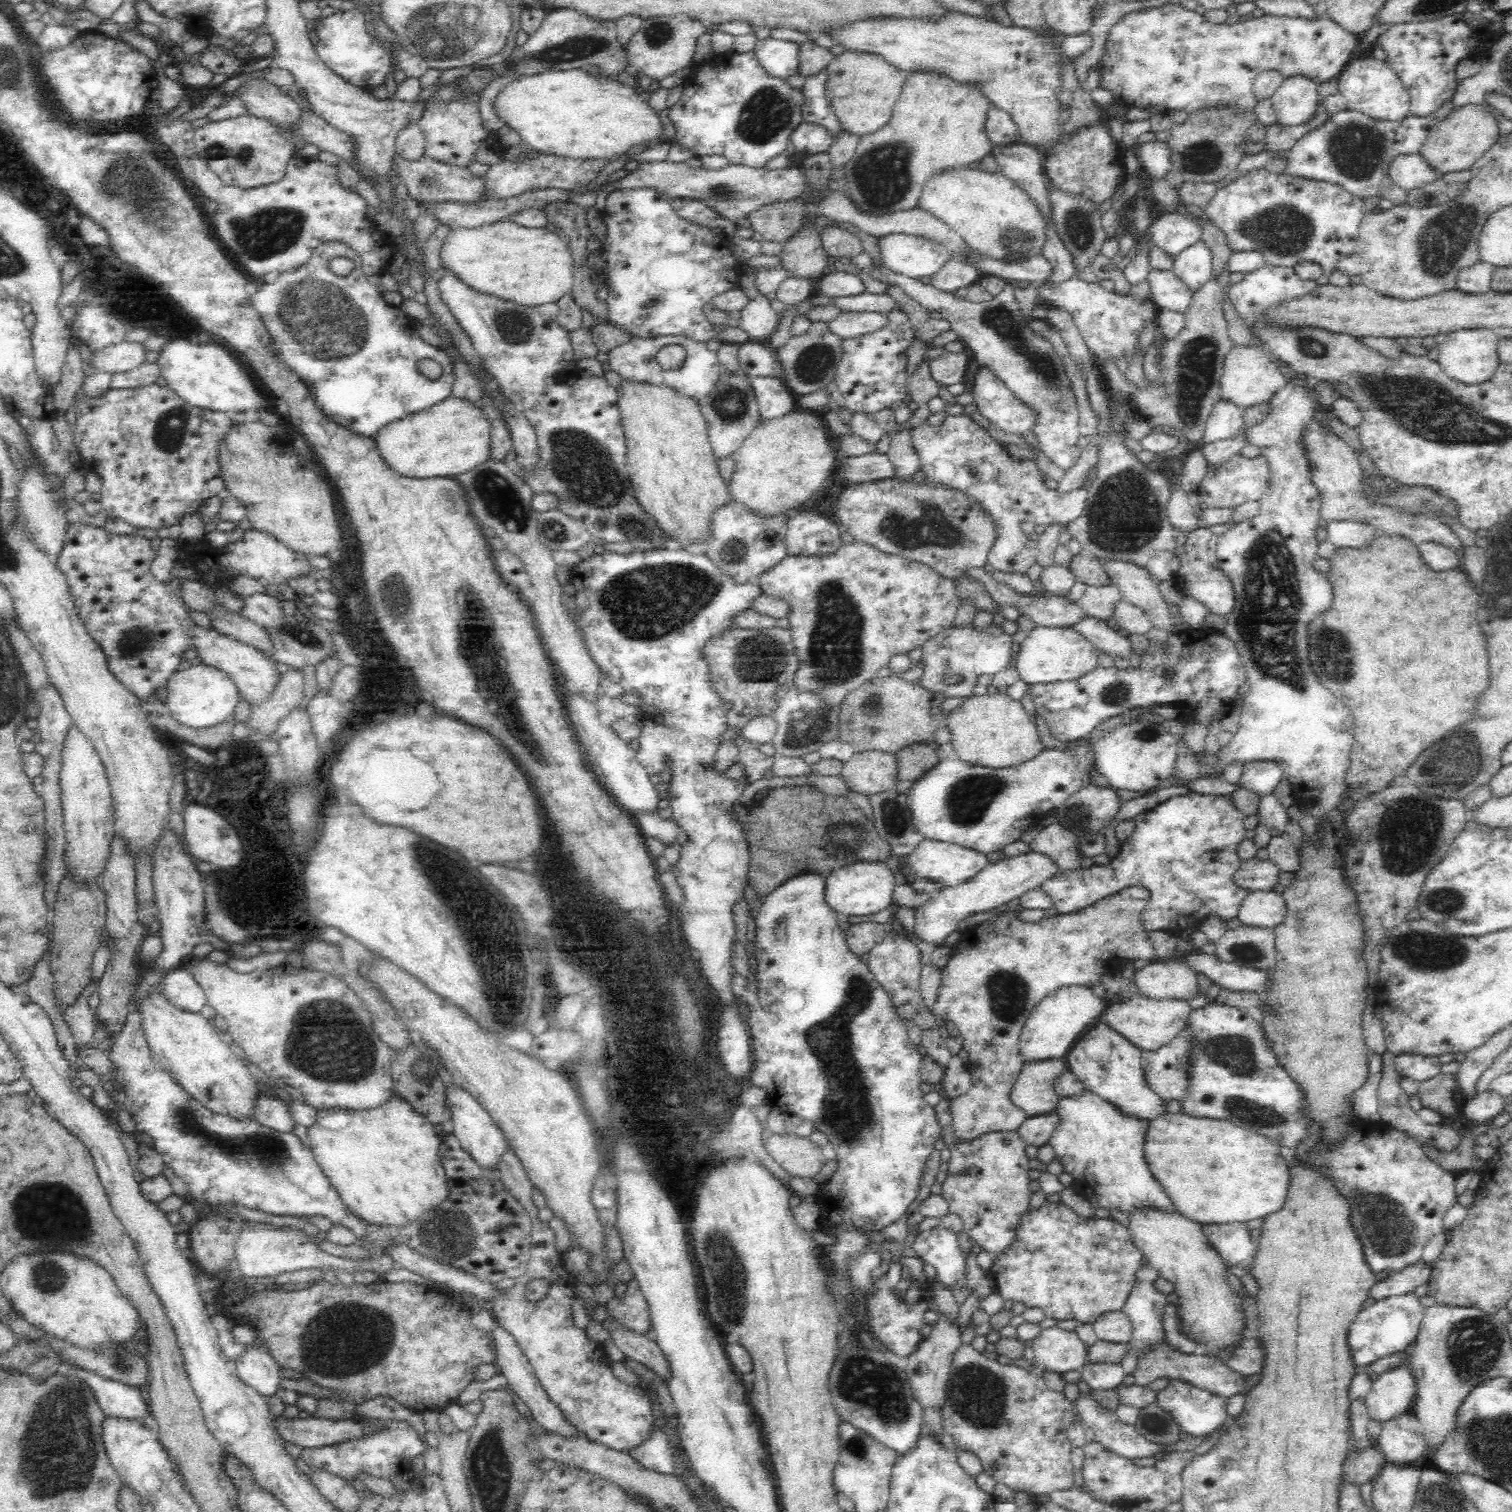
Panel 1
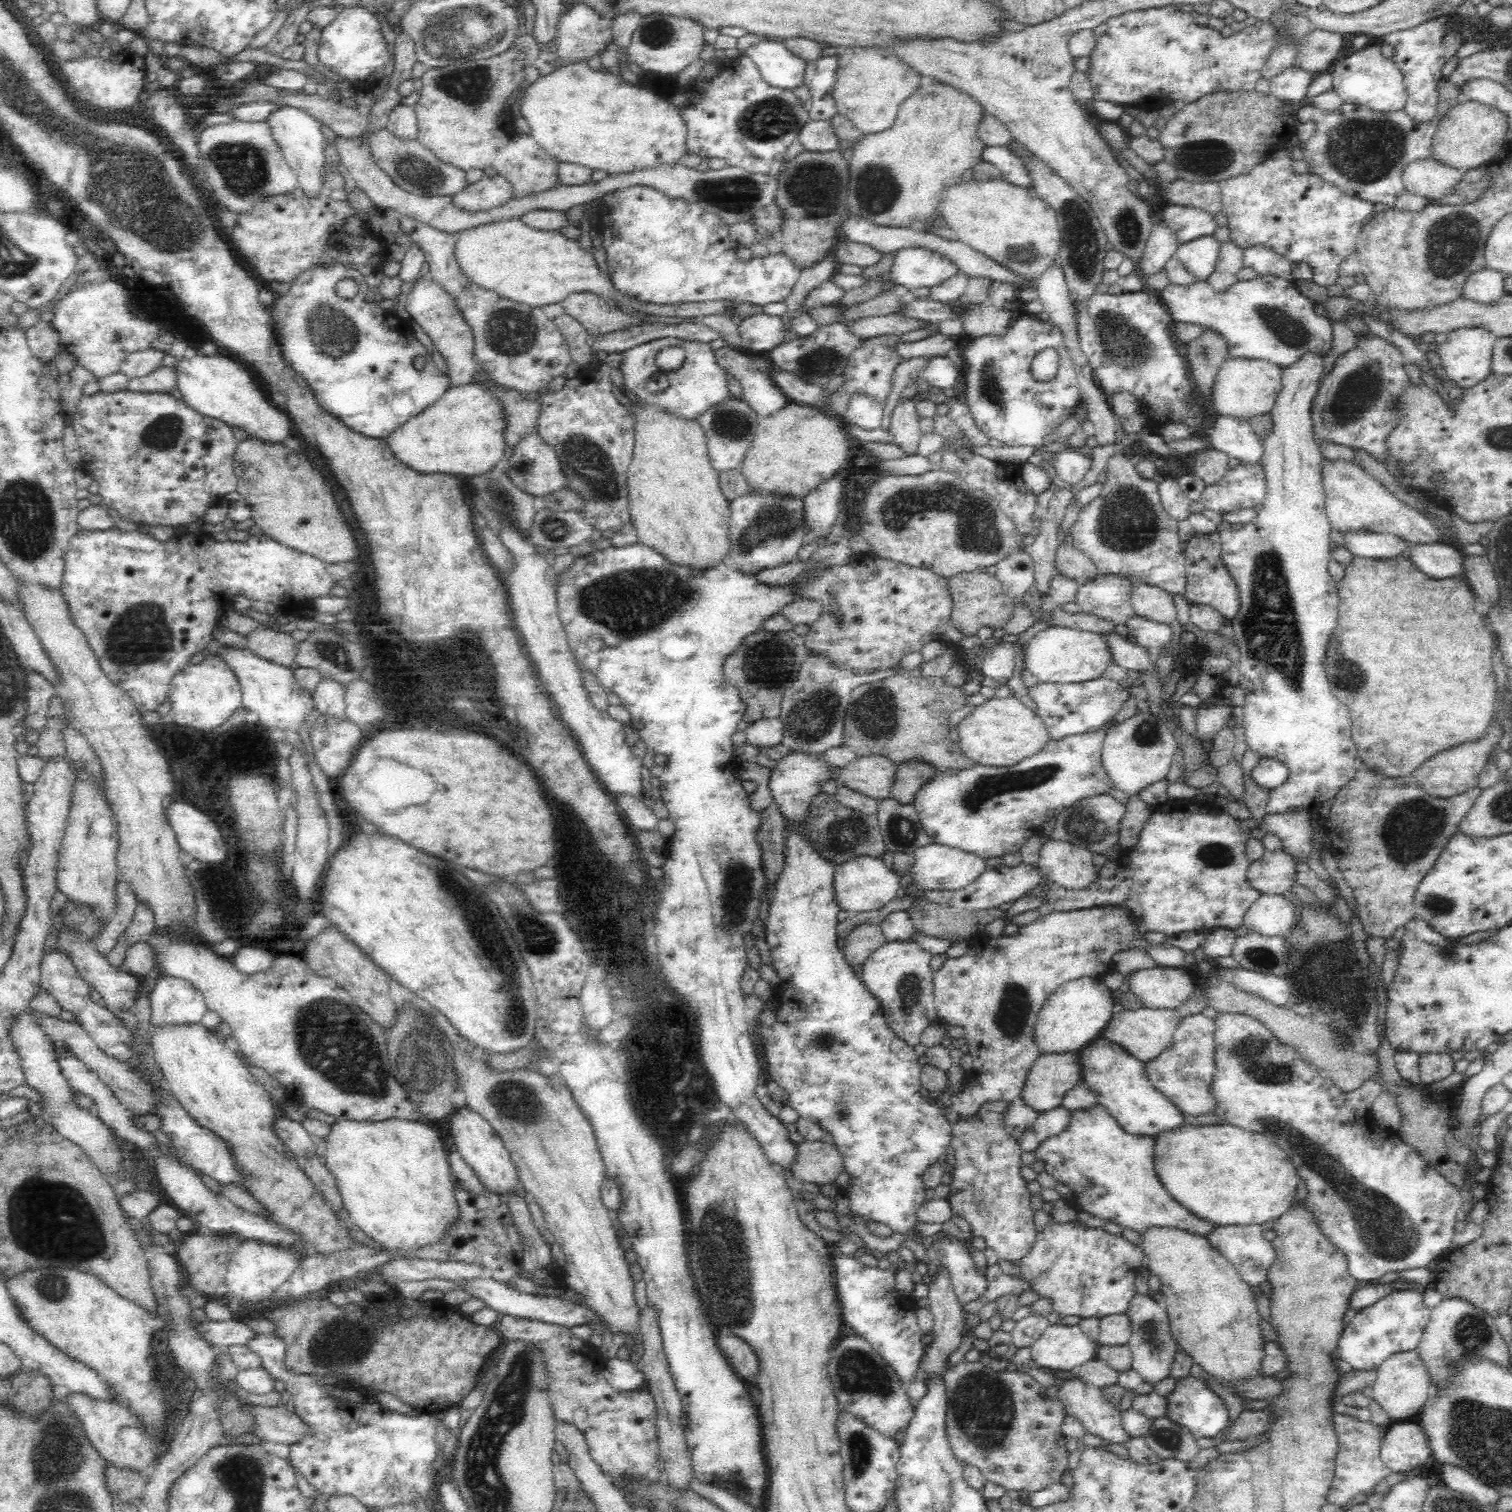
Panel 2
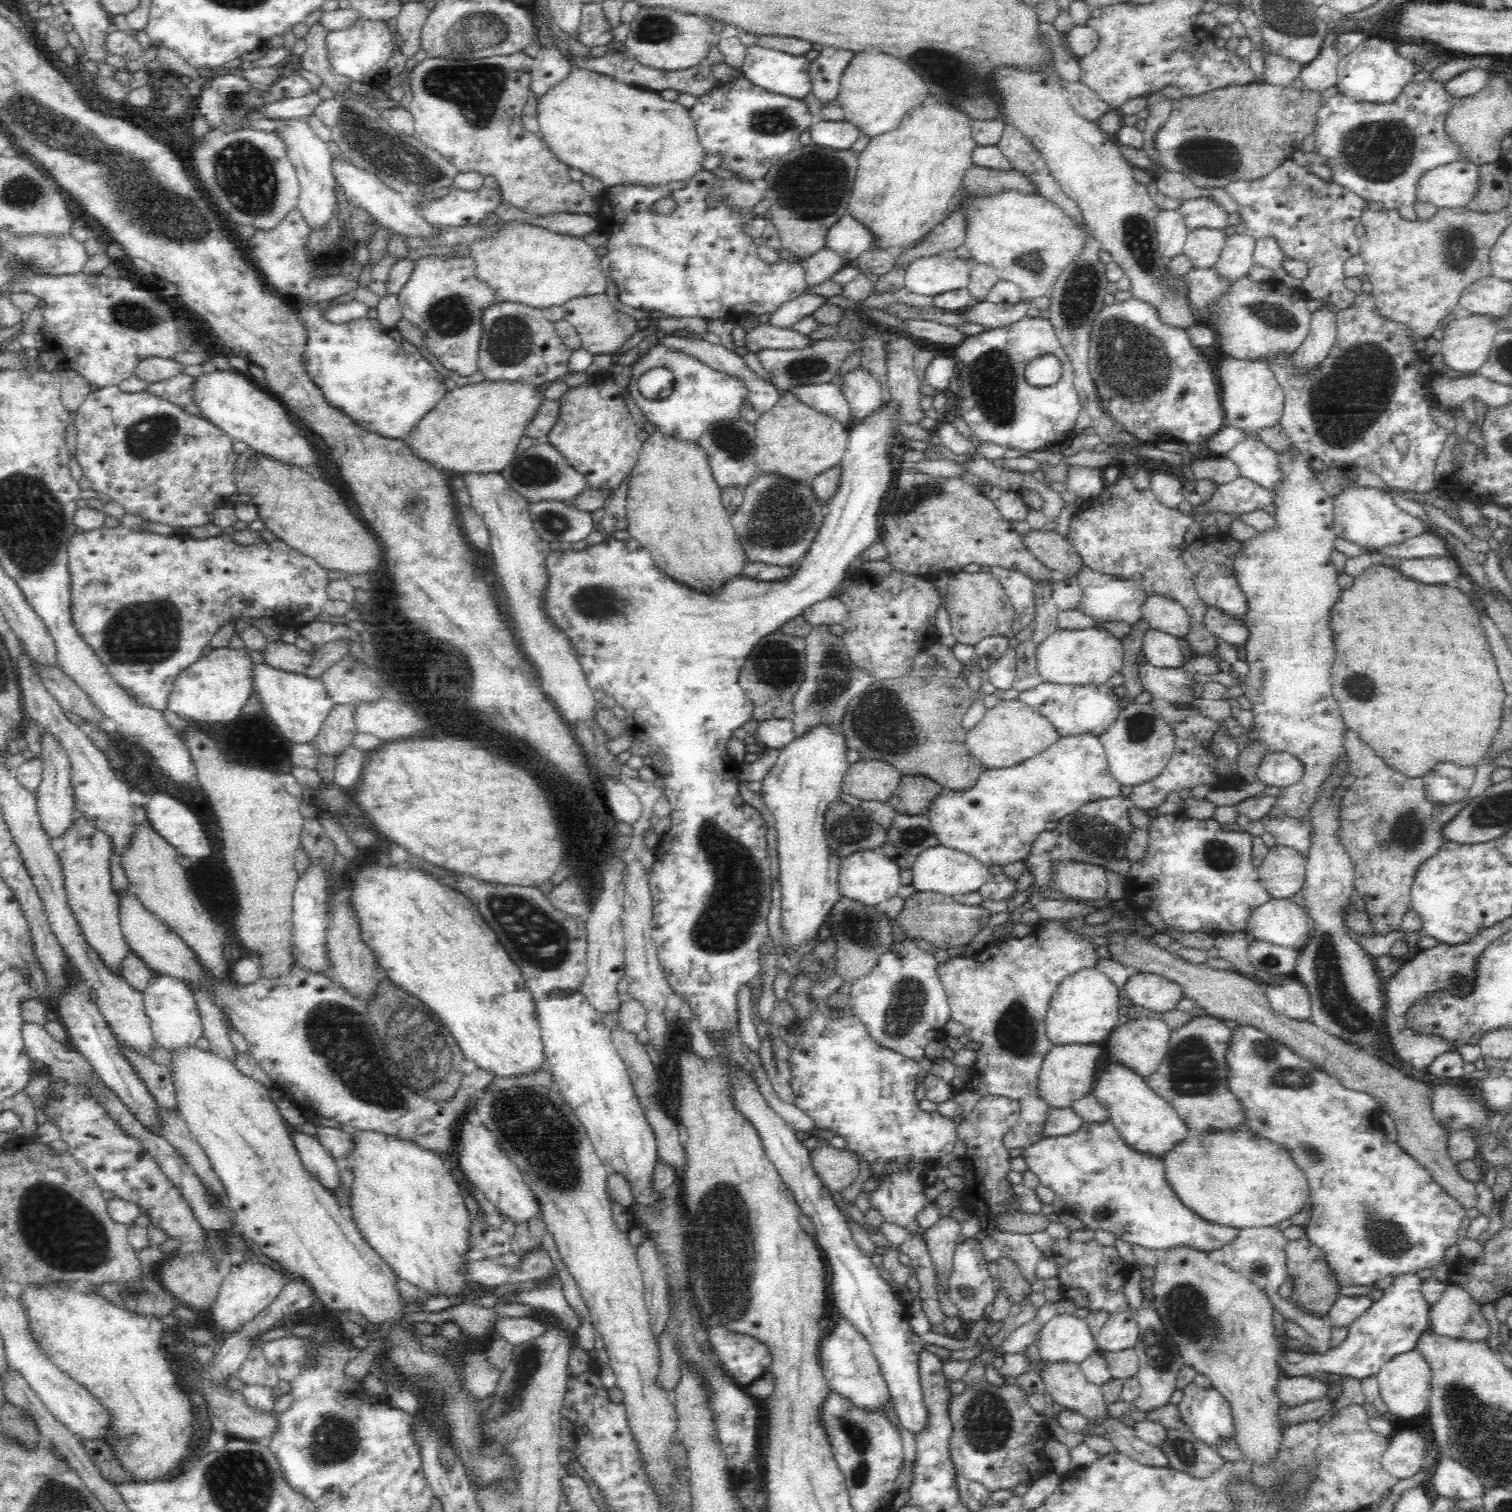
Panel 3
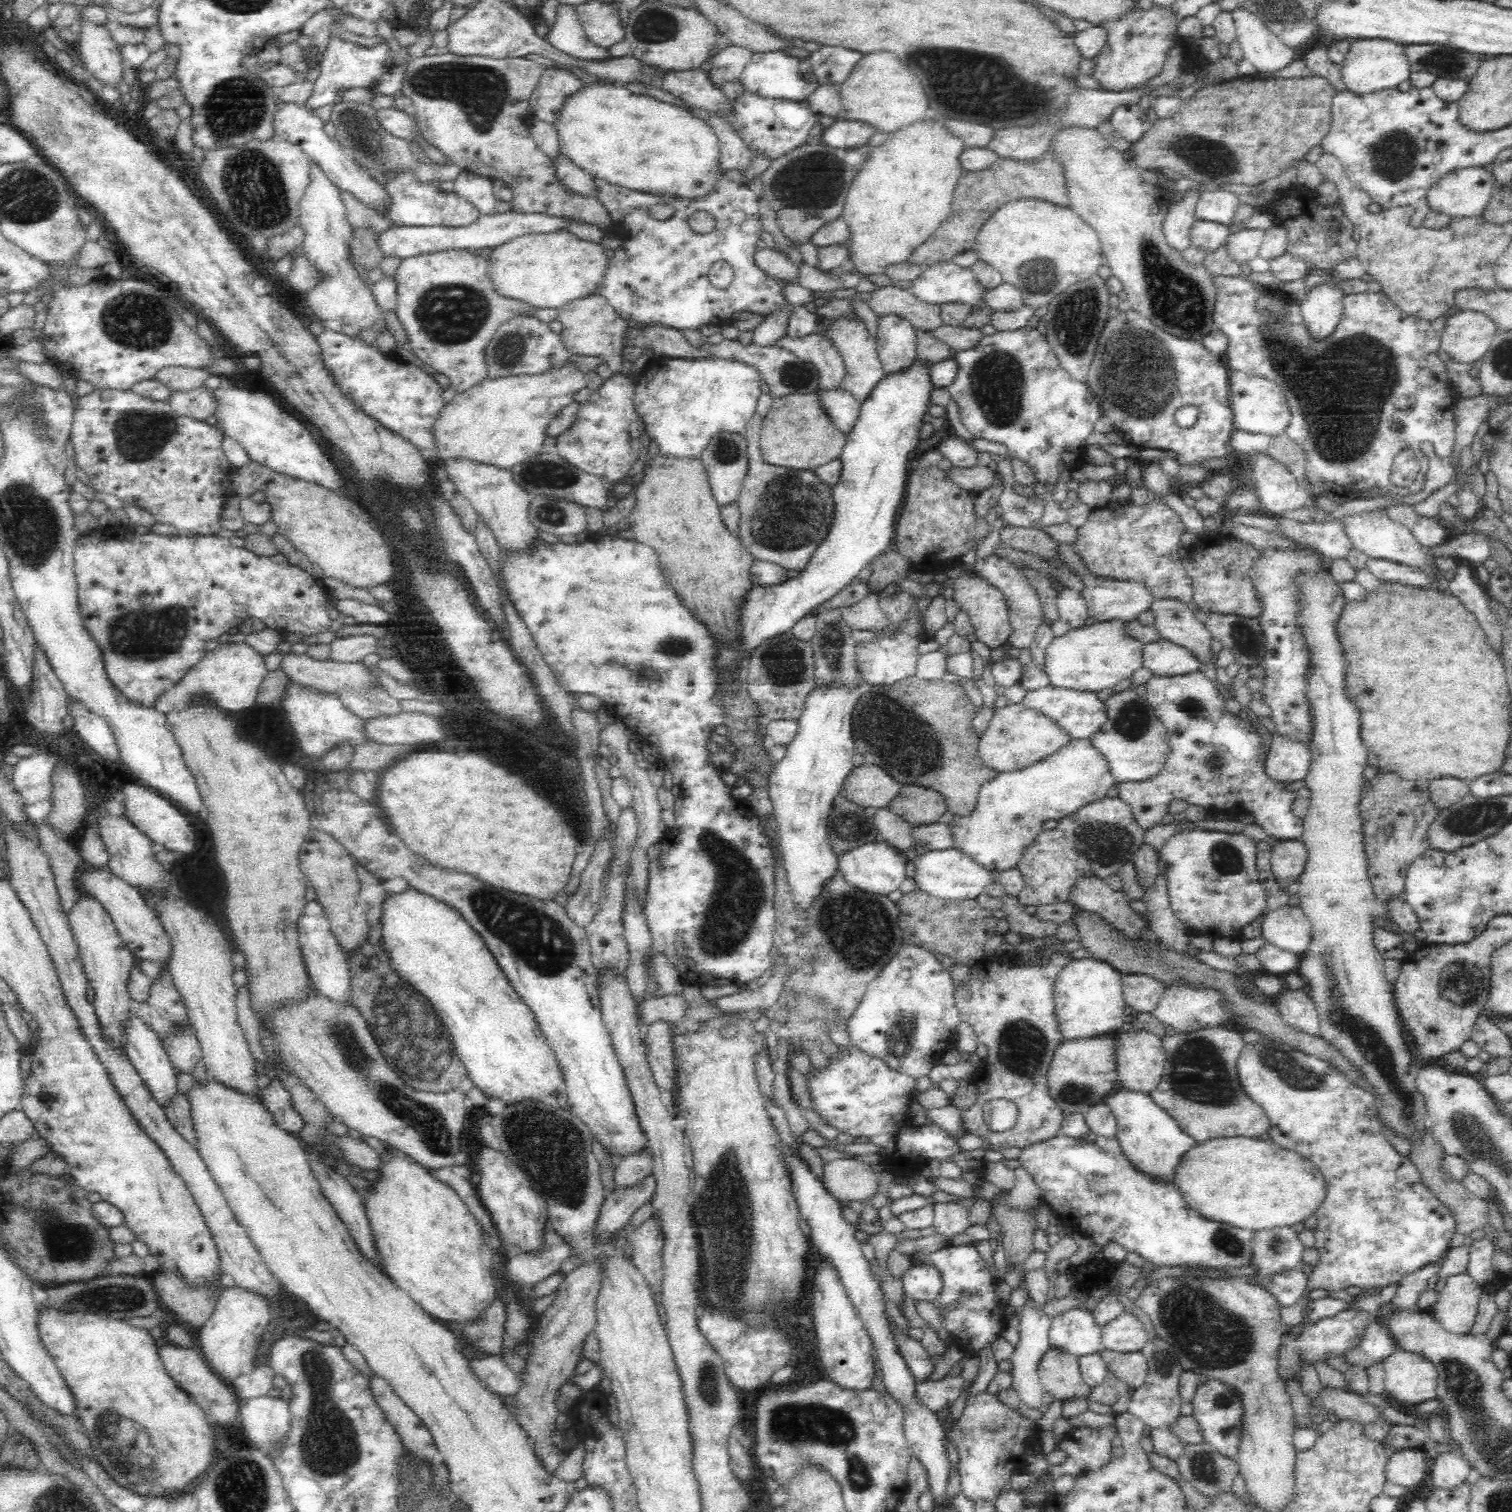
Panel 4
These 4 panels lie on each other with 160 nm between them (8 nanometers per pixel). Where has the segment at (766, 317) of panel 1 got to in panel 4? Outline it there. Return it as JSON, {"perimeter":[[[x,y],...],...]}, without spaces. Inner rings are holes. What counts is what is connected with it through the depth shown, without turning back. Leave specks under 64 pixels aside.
{"perimeter":[[[814,332],[806,336],[790,336],[786,333],[774,341],[774,346],[788,350],[806,362],[818,367],[820,386],[840,387],[845,373],[842,355],[828,337]]]}

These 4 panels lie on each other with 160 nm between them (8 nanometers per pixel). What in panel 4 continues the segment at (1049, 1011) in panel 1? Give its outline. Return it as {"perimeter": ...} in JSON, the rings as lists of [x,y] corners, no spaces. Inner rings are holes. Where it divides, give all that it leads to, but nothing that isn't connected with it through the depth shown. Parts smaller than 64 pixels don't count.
{"perimeter":[[[1090,957],[1074,960],[1071,964],[1068,964],[1065,970],[1060,972],[1054,987],[1054,1016],[1057,1029],[1064,1041],[1110,1035],[1121,1030],[1128,1009],[1123,998],[1121,974],[1110,964]]]}

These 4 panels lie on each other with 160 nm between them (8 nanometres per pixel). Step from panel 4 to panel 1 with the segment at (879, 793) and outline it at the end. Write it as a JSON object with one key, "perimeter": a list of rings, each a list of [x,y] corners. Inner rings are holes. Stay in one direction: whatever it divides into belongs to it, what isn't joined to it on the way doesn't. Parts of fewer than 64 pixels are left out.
{"perimeter":[[[855,752],[843,764],[839,776],[851,791],[868,796],[897,786],[898,763],[893,752]]]}

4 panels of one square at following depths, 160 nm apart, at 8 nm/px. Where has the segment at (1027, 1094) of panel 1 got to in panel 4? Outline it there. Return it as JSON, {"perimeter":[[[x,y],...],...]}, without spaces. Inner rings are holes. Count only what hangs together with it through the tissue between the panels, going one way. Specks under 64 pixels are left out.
{"perimeter":[[[1113,1034],[1094,1038],[1080,1038],[1072,1041],[1062,1041],[1054,1051],[1050,1068],[1046,1072],[1046,1083],[1051,1097],[1064,1113],[1083,1112],[1087,1106],[1100,1103],[1103,1096],[1111,1091],[1118,1082],[1116,1059],[1114,1054]]]}

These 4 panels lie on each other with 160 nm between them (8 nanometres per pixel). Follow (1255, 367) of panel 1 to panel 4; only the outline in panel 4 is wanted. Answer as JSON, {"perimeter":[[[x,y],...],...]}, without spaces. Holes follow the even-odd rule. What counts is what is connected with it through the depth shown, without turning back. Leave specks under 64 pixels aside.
{"perimeter":[[[1231,369],[1228,373],[1229,405],[1232,411],[1233,428],[1251,433],[1276,436],[1284,433],[1290,418],[1289,403],[1278,384],[1264,375]]]}

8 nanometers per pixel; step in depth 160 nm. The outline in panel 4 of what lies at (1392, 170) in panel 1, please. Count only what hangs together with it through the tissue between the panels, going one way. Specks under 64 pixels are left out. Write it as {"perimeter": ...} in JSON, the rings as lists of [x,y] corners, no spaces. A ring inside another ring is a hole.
{"perimeter":[[[1486,166],[1460,167],[1440,175],[1427,190],[1426,201],[1430,209],[1442,212],[1448,216],[1472,215],[1479,217],[1489,201],[1493,187],[1494,175]]]}

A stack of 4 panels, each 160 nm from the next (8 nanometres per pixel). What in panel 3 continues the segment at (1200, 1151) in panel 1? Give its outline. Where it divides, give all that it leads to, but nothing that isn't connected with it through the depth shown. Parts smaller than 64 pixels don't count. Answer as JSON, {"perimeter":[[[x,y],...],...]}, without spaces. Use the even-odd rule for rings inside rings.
{"perimeter":[[[1232,1128],[1232,1130],[1218,1129],[1217,1131],[1188,1132],[1183,1139],[1174,1143],[1168,1150],[1165,1150],[1161,1154],[1161,1161],[1163,1164],[1164,1178],[1168,1180],[1168,1183],[1177,1194],[1177,1197],[1182,1201],[1182,1204],[1196,1215],[1201,1216],[1203,1219],[1222,1226],[1230,1226],[1236,1229],[1275,1226],[1283,1220],[1290,1219],[1294,1214],[1300,1212],[1304,1205],[1309,1202],[1307,1200],[1307,1180],[1305,1180],[1303,1171],[1296,1166],[1296,1163],[1290,1156],[1290,1153],[1284,1147],[1272,1142],[1270,1139],[1258,1138],[1256,1135],[1251,1136],[1246,1131],[1240,1131]]]}

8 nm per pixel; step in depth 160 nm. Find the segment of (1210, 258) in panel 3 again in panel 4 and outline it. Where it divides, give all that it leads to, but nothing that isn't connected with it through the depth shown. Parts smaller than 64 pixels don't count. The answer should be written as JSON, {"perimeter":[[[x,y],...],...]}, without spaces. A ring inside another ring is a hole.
{"perimeter":[[[1195,220],[1189,234],[1189,241],[1194,249],[1200,249],[1206,256],[1216,252],[1220,246],[1225,246],[1228,235],[1228,226],[1207,220]]]}

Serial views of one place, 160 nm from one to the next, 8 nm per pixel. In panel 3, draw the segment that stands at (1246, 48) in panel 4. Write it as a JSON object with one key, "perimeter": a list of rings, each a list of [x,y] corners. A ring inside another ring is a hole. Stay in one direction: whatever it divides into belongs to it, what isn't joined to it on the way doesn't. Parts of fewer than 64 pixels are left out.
{"perimeter":[[[1268,49],[1264,51],[1264,75],[1266,82],[1280,88],[1291,88],[1292,84],[1300,79],[1303,64],[1283,56],[1270,55]]]}

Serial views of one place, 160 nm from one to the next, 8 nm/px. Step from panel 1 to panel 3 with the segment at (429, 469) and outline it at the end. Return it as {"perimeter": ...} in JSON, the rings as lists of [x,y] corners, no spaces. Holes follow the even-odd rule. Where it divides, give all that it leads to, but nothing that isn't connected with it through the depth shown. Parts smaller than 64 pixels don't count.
{"perimeter":[[[484,381],[472,383],[447,392],[422,418],[408,431],[402,441],[414,457],[428,462],[436,470],[450,470],[458,474],[501,473],[516,455],[518,442],[531,414],[540,401],[546,399],[539,386],[521,382]]]}

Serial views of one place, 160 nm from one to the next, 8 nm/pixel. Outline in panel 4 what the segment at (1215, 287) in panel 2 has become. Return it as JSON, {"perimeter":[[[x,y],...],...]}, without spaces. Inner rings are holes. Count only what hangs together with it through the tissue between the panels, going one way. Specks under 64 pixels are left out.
{"perimeter":[[[1243,229],[1229,234],[1225,242],[1230,258],[1238,265],[1249,264],[1252,258],[1258,257],[1265,230]]]}

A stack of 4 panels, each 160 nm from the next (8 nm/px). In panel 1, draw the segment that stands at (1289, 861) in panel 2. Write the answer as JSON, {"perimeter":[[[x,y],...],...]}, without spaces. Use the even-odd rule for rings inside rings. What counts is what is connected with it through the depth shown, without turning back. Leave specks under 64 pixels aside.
{"perimeter":[[[1254,857],[1242,861],[1231,875],[1236,886],[1248,891],[1272,890],[1278,883],[1280,872],[1268,859]]]}

